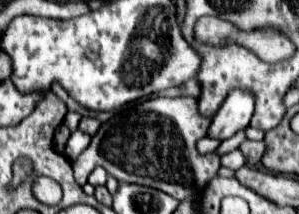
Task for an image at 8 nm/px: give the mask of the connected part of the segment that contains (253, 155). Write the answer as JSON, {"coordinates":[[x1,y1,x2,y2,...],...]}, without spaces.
{"coordinates":[[243,141,243,143,239,145,239,151,243,153,247,165,257,165,257,163,261,161,261,157,263,157,265,143,263,143,263,141,259,141,259,143,257,143,257,141]]}

